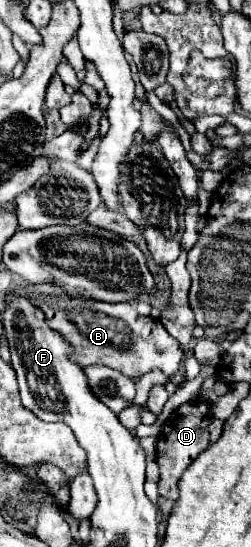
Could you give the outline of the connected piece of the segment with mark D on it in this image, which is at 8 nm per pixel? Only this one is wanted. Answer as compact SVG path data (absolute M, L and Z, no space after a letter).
M195 398L183 406L179 406L169 420L163 424L161 434L157 438L157 464L161 470L161 480L159 480L159 496L177 500L179 490L177 482L183 474L183 470L209 446L209 432L207 426L211 422L211 404L205 398Z

